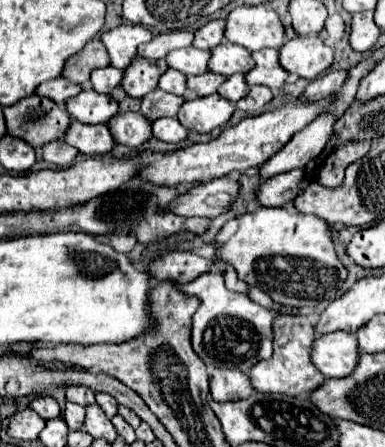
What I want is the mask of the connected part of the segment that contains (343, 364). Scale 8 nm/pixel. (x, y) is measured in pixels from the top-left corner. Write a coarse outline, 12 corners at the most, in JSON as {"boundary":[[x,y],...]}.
{"boundary":[[318,335],[312,361],[324,377],[348,377],[360,351],[356,335]]}

